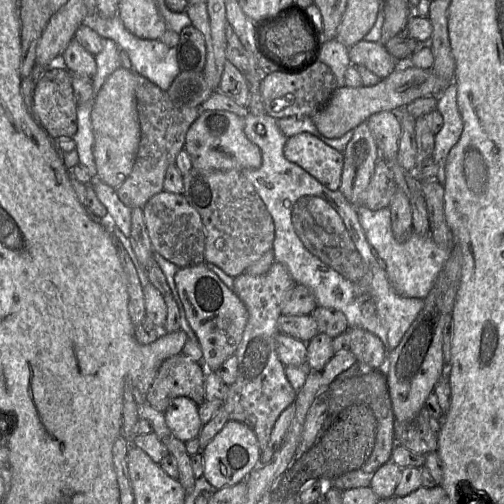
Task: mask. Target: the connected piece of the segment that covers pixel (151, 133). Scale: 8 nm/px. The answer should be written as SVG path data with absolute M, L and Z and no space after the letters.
M136 74L136 101L141 127L140 144L132 172L116 189L121 202L130 209L143 208L149 199L163 191L166 171L175 164L184 148L188 129L202 112L200 106L175 105L167 91L140 74Z

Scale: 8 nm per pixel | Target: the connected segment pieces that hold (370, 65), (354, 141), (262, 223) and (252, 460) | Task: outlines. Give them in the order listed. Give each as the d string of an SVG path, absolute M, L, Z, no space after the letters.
M365 39L349 48L349 58L353 65L363 65L381 79L385 79L404 65L396 61L381 42L370 42Z
M367 121L359 124L343 152L344 162L339 191L354 206L363 204L364 193L380 157Z
M192 168L183 176L183 196L199 213L205 230L205 263L213 264L232 278L271 250L274 223L253 185L239 170L213 171Z
M228 420L201 452L203 476L217 489L232 486L244 480L257 465L261 453L254 431L236 420Z

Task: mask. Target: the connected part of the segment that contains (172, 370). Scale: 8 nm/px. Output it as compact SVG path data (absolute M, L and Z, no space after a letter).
M179 353L165 359L160 365L145 398L154 409L165 412L172 399L185 396L201 405L204 399L204 378L207 369Z

